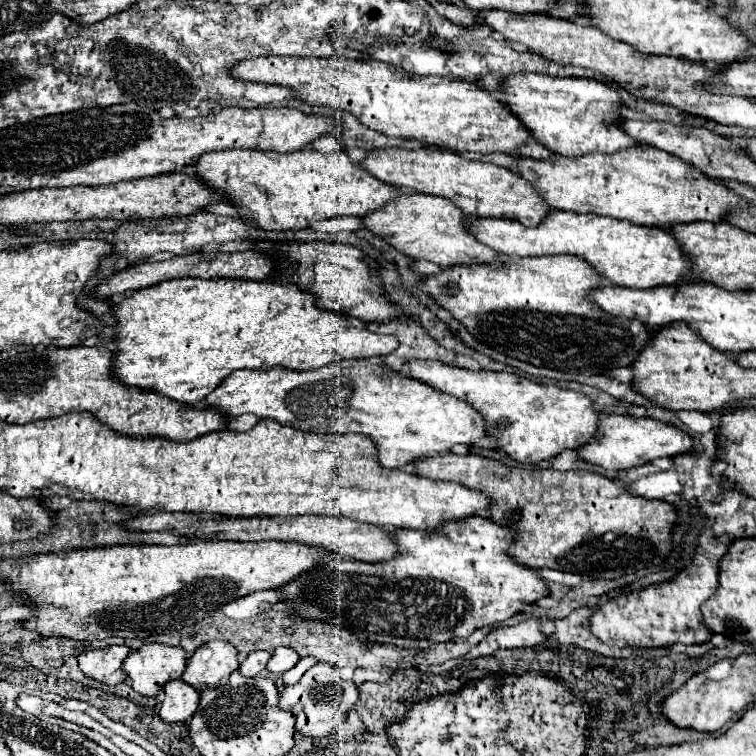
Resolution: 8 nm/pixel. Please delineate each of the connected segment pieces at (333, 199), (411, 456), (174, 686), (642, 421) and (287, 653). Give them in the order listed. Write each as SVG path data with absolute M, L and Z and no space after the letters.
M223 150L201 156L195 164L195 174L209 186L223 190L241 208L241 216L265 230L301 230L313 222L333 216L363 216L383 208L387 202L401 196L401 190L371 176L361 164L353 162L343 150L323 154L317 150L273 152L273 150Z
M377 358L371 360L341 360L329 366L297 372L287 370L281 366L271 366L267 370L237 370L227 376L217 390L213 390L205 398L205 406L217 408L219 412L227 414L227 418L241 416L251 412L259 418L273 418L279 424L305 430L305 432L319 432L319 434L345 434L345 432L359 432L377 442L379 458L385 468L405 468L423 456L437 456L449 452L455 444L475 444L487 436L485 418L475 410L469 402L461 402L459 398L439 392L433 386L401 376L391 368L383 366Z
M171 680L163 686L165 700L161 702L159 716L163 722L189 722L199 706L199 692L183 680Z
M603 416L601 418L601 430L597 430L597 438L589 442L589 446L583 446L579 456L591 464L599 464L603 468L611 470L623 470L631 466L647 464L655 458L663 456L679 456L695 450L695 440L683 432L681 428L653 420L653 418L637 418L637 416Z
M275 648L273 656L267 664L267 670L271 674L283 674L289 668L293 668L297 662L299 662L299 654L293 648Z

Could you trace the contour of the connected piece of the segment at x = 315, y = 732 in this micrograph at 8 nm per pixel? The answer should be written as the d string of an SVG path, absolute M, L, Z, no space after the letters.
M317 662L313 668L309 668L303 674L303 678L295 686L287 686L281 692L279 706L283 710L297 706L299 712L295 714L295 730L301 732L303 736L321 738L321 736L331 734L341 722L345 722L349 710L353 710L357 706L357 702L359 702L357 686L353 682L343 680L331 664Z

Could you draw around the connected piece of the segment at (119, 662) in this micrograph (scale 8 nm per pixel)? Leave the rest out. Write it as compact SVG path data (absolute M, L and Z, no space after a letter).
M107 646L103 650L89 650L79 654L79 670L103 684L121 684L127 678L123 660L129 656L125 646Z

